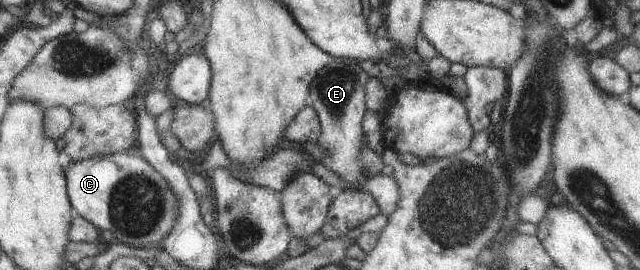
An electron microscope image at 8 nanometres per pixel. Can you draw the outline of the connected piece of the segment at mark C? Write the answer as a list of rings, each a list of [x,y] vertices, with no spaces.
[[[120,152],[76,160],[65,169],[64,179],[72,218],[81,217],[99,231],[110,231],[116,243],[151,249],[169,235],[177,219],[177,197],[143,157]]]

